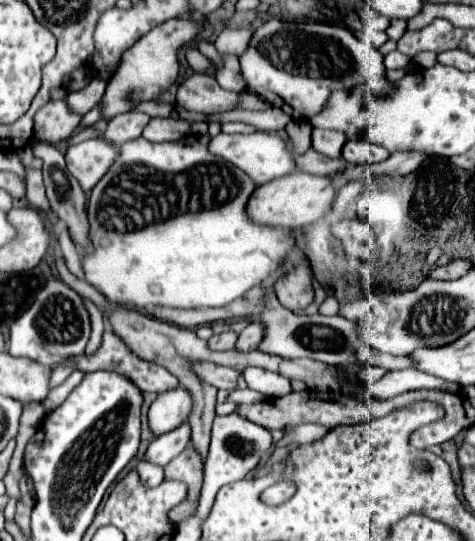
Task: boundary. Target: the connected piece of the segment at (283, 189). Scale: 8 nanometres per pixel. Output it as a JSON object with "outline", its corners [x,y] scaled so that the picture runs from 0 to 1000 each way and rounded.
{"outline":[[[634,316],[608,320],[608,327],[587,327],[579,335],[566,335],[558,342],[537,346],[541,353],[524,364],[520,375],[520,401],[541,416],[571,416],[571,420],[604,420],[604,423],[629,423],[638,416],[663,412],[684,397],[684,390],[697,383],[709,349],[697,342],[693,327],[667,327]]]}

